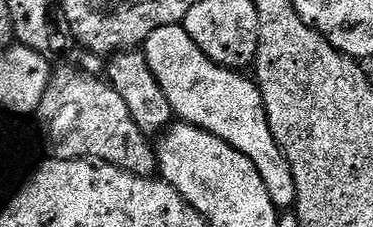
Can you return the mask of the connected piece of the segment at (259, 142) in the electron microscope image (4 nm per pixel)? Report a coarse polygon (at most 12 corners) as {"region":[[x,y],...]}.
{"region":[[184,25],[155,35],[190,123],[297,193],[260,85],[205,54]]}

